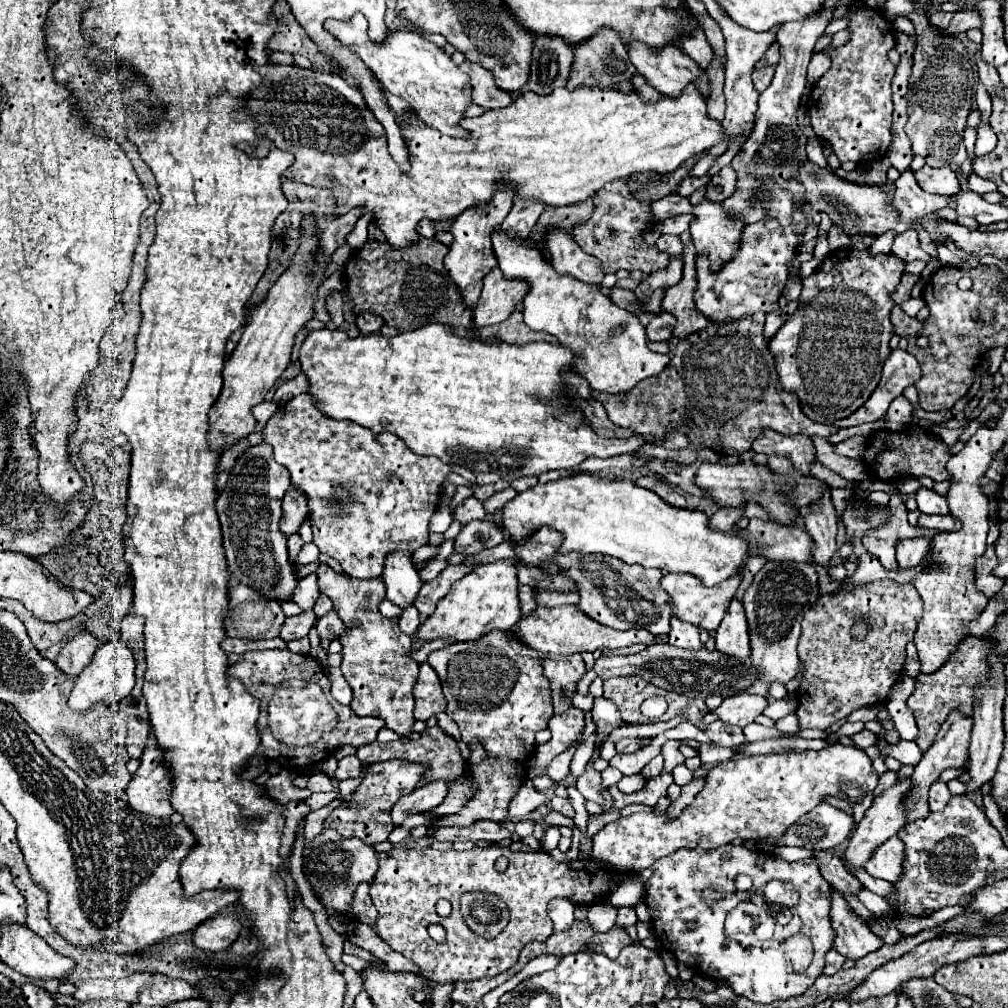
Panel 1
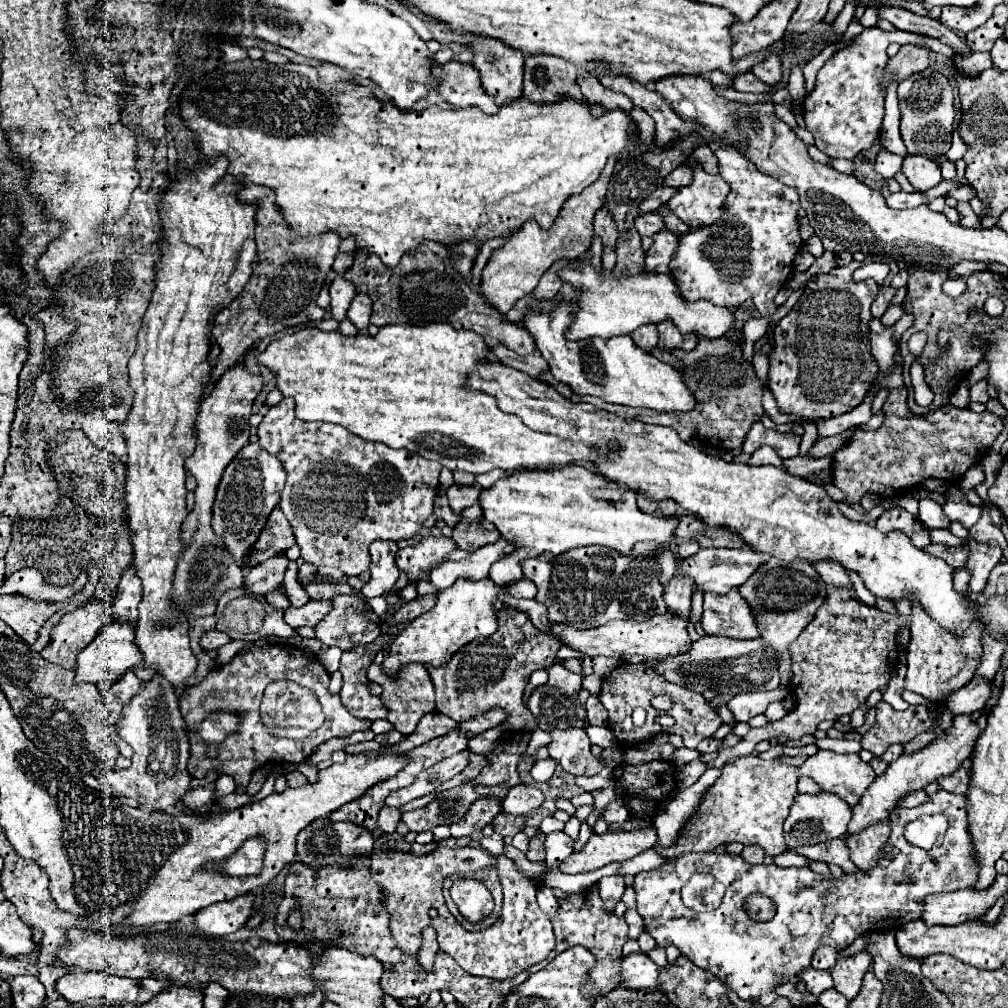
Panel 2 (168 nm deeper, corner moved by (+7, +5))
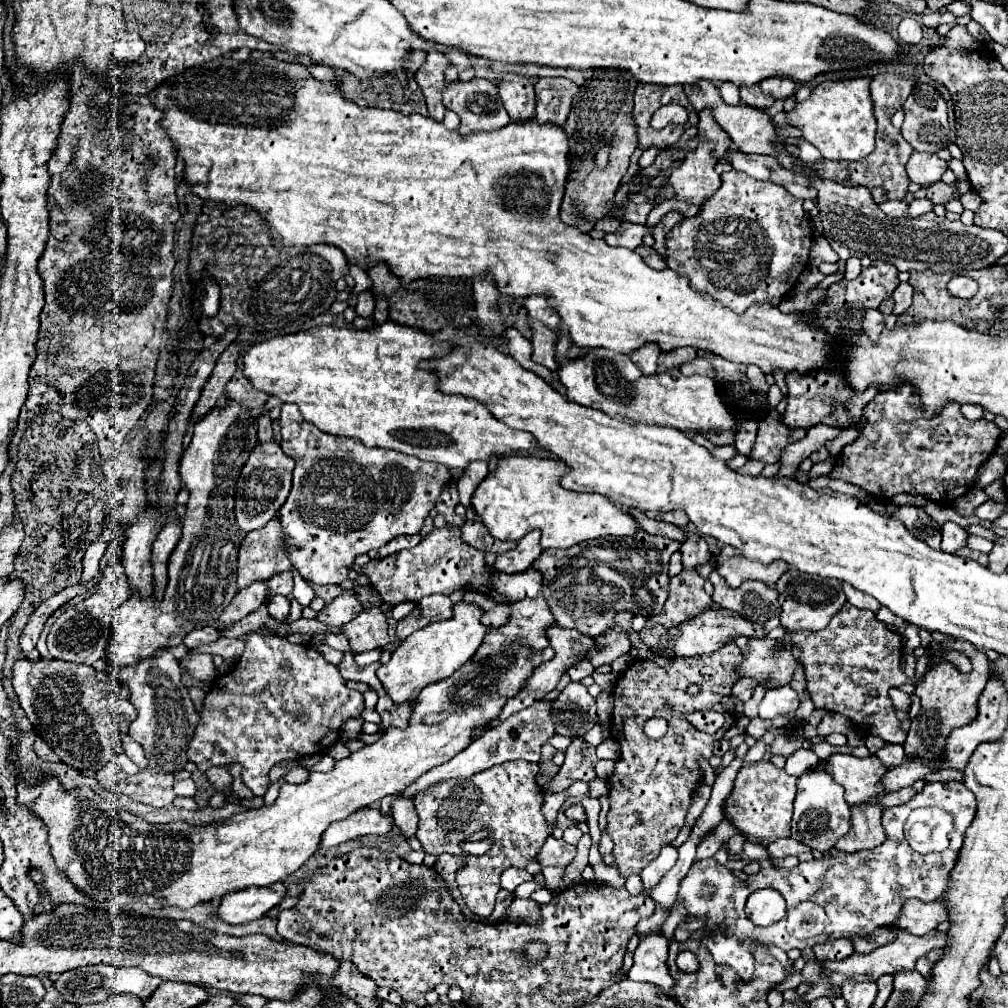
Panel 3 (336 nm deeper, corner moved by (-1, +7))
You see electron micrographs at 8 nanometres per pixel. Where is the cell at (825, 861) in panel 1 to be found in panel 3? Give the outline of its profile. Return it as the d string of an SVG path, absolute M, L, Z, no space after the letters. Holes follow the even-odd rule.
M746 840L736 860L766 860L766 858L770 858L770 856L768 856L768 850L764 846L752 844Z

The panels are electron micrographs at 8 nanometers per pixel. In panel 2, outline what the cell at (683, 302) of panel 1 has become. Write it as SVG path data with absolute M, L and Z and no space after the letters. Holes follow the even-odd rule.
M664 320L658 324L658 332L660 332L660 342L658 346L664 350L670 348L682 348L682 350L692 350L696 346L696 336L690 334L688 338L684 338L684 334L678 330L678 326L672 320Z

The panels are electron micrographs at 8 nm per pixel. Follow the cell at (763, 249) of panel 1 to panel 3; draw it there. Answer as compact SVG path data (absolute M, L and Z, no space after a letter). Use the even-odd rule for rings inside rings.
M736 170L720 178L720 190L704 200L702 210L666 234L664 260L678 274L686 272L692 288L714 296L736 314L754 302L778 306L790 290L790 268L806 268L808 264L812 228L802 200L796 200L786 188L752 180Z

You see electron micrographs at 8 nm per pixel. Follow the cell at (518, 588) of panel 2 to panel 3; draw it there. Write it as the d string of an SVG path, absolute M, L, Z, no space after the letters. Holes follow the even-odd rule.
M442 526L442 528L434 528L428 536L424 536L416 548L392 554L382 560L370 560L366 566L362 566L360 572L364 572L370 578L370 584L390 606L396 606L400 602L416 604L422 596L428 594L450 596L456 590L480 592L492 598L494 602L506 602L506 604L514 604L522 598L532 598L540 592L542 576L538 570L528 568L528 572L522 572L520 576L492 572L486 570L484 556L486 556L484 552L478 552L476 548L468 548L468 544L462 542L458 526Z

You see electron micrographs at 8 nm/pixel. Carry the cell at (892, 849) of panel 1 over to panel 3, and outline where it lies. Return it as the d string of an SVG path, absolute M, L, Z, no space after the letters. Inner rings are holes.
M864 802L850 806L850 812L850 830L836 842L836 848L844 852L858 852L880 846L884 842L884 828L880 824L882 808Z

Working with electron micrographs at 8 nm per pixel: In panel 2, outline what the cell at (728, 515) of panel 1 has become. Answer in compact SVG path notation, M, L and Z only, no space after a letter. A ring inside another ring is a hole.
M694 540L681 542L677 547L677 555L680 559L694 555L700 549L699 544Z

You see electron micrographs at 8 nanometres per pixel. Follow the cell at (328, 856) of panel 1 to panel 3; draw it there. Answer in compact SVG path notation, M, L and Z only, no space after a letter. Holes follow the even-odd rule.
M364 808L348 816L348 820L332 824L322 836L322 846L338 846L346 840L360 838L366 834L386 834L392 826L392 816L382 814L378 808Z

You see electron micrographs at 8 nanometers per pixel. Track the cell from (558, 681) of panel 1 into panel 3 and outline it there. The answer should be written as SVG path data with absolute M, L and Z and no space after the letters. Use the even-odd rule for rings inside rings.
M570 682L552 704L554 704L552 706L552 718L556 720L556 734L578 738L578 736L584 736L598 722L596 720L596 702L588 694L588 688L580 682Z

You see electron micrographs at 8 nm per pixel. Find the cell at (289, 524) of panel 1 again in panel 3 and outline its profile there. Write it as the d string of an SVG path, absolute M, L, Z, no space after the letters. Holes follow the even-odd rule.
M272 518L264 528L252 530L244 536L238 550L238 590L252 582L270 580L272 576L292 570L288 556L284 556L284 536L280 536L280 520Z

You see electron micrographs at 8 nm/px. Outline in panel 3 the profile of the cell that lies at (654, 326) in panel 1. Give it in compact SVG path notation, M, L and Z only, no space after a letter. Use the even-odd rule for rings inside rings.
M646 344L646 348L640 348L640 352L632 352L630 360L642 370L644 376L652 376L658 366L658 354L656 344Z

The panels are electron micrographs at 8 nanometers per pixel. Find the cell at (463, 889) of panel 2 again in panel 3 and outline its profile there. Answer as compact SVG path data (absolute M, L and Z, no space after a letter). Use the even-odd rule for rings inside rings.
M512 760L472 774L470 778L438 782L428 788L428 792L414 796L416 812L420 816L416 838L422 842L426 854L438 858L442 853L450 853L462 858L456 882L466 906L476 916L486 918L492 912L500 890L500 874L506 868L526 868L548 838L548 824L540 812L544 792L536 784L536 774L536 762ZM478 830L488 830L488 838L494 848L482 856L466 854L460 844Z

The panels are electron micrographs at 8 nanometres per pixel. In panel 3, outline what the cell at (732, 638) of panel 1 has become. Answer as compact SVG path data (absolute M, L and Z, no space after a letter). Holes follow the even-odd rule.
M712 570L708 580L714 586L714 602L722 608L736 610L740 616L750 618L750 622L764 624L766 620L780 614L780 602L776 588L770 588L760 582L744 582L738 588L728 588L726 580Z

